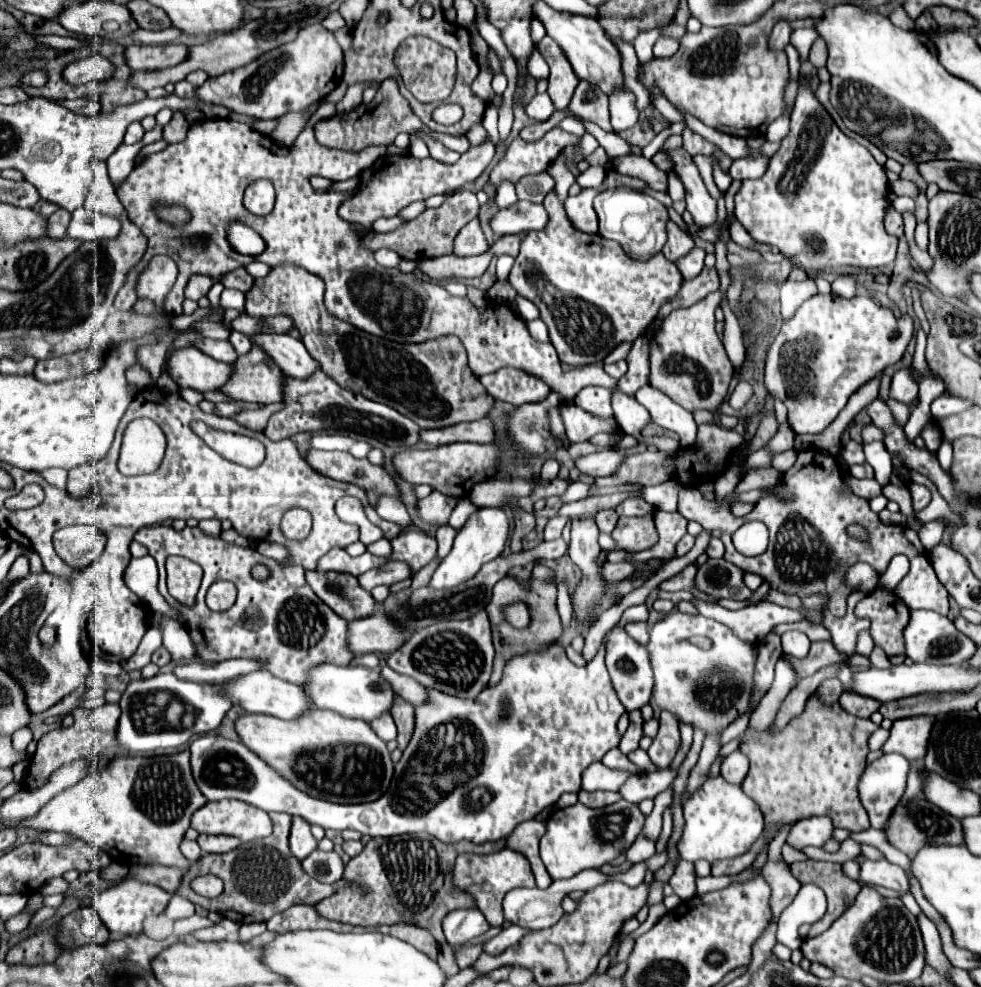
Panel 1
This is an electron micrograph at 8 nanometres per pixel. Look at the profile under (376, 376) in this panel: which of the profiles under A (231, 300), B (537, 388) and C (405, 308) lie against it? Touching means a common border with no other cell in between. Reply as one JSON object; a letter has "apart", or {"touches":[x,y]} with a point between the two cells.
{"A":{"touches":[245,301]},"B":{"touches":[485,388]},"C":{"touches":[343,320]}}

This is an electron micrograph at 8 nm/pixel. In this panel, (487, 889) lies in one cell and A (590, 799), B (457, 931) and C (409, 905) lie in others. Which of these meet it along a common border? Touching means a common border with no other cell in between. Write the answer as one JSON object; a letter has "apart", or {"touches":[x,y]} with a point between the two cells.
{"A":"apart","B":{"touches":[484,916]},"C":{"touches":[459,887]}}

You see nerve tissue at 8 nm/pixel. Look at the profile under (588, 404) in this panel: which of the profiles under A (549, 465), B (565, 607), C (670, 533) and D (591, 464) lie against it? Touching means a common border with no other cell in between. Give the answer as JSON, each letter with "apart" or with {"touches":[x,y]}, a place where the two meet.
{"A":"apart","B":"apart","C":"apart","D":"apart"}

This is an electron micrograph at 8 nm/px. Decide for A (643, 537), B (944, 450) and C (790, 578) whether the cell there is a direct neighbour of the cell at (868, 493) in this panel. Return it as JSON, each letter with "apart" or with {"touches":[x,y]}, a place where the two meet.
{"A":"apart","B":"apart","C":{"touches":[858,496]}}

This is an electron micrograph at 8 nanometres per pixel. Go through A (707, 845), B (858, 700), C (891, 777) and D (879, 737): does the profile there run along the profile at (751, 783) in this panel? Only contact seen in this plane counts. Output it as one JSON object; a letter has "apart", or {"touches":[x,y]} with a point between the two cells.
{"A":{"touches":[758,808]},"B":{"touches":[851,713]},"C":{"touches":[859,796]},"D":{"touches":[869,738]}}

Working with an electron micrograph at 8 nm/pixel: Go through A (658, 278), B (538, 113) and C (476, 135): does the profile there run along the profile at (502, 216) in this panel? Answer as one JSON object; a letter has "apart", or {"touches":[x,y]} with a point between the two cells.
{"A":{"touches":[545,224]},"B":"apart","C":"apart"}

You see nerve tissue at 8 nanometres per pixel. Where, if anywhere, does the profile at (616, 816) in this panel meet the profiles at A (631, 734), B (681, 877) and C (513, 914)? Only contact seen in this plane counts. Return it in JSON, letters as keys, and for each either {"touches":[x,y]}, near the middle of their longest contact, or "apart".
{"A":"apart","B":"apart","C":{"touches":[576,875]}}

